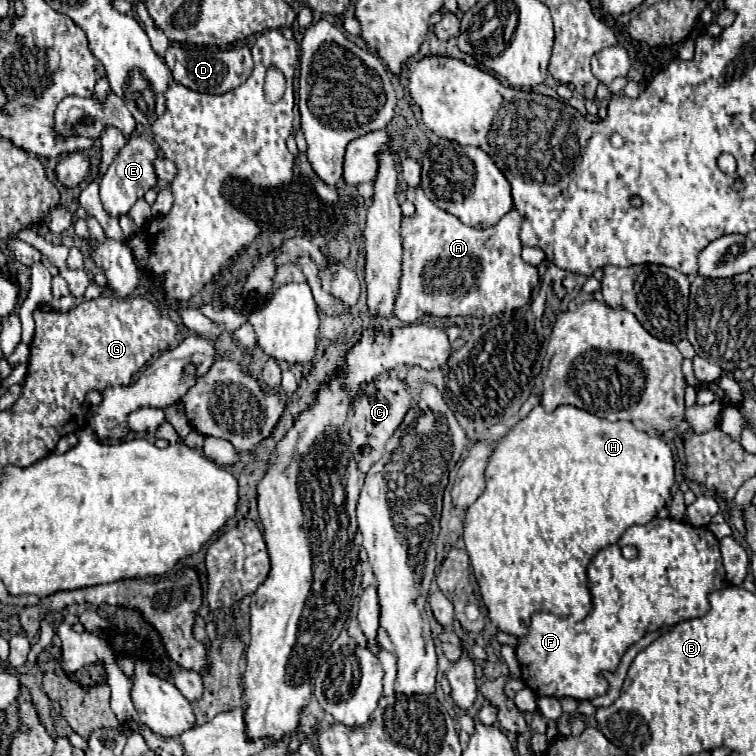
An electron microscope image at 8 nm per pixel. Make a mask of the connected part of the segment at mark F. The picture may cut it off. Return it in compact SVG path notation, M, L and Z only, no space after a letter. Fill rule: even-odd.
M652 519L646 525L632 525L622 533L618 543L600 549L586 571L588 591L592 595L592 611L584 621L572 623L564 617L556 617L552 613L534 613L528 633L518 637L516 659L522 669L524 683L538 697L572 697L576 701L594 699L598 695L608 693L610 683L600 677L600 671L616 671L622 655L630 645L642 639L650 631L658 631L664 625L678 623L680 619L700 617L708 611L708 595L720 587L726 587L726 573L720 557L720 543L706 527L694 527L674 519ZM624 545L632 545L638 549L636 559L624 559L620 549Z

